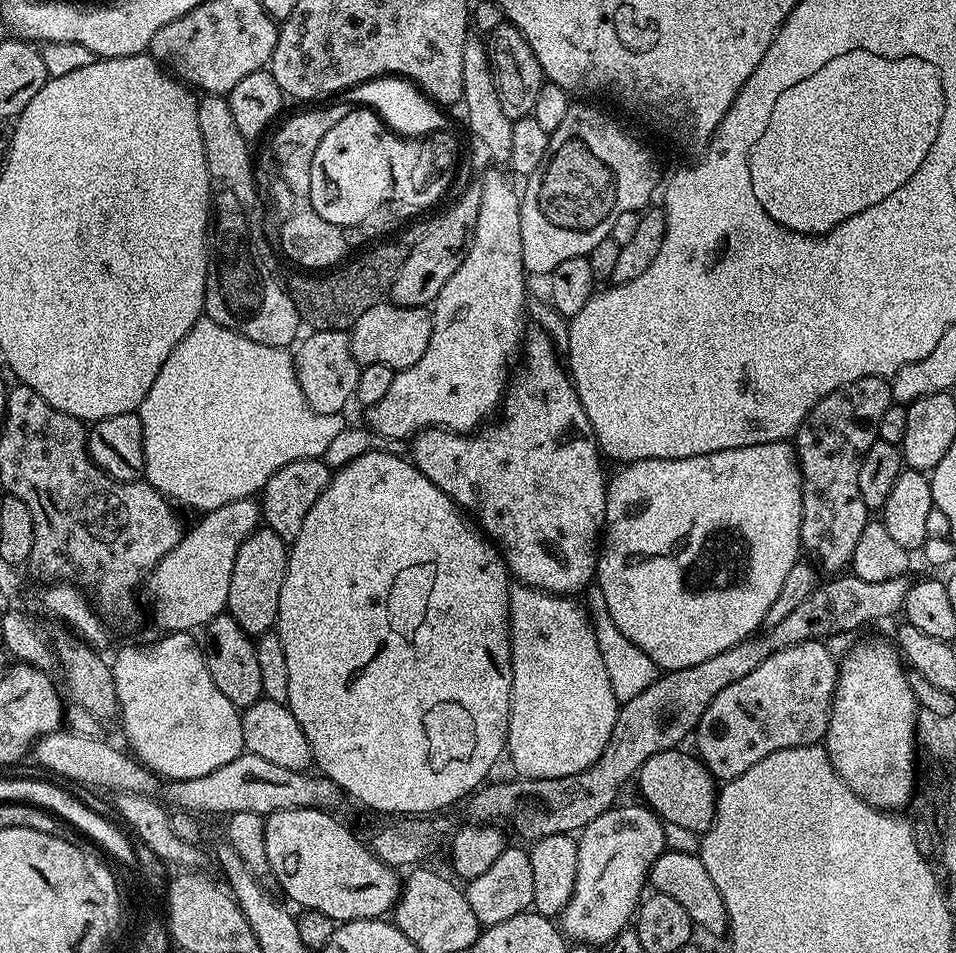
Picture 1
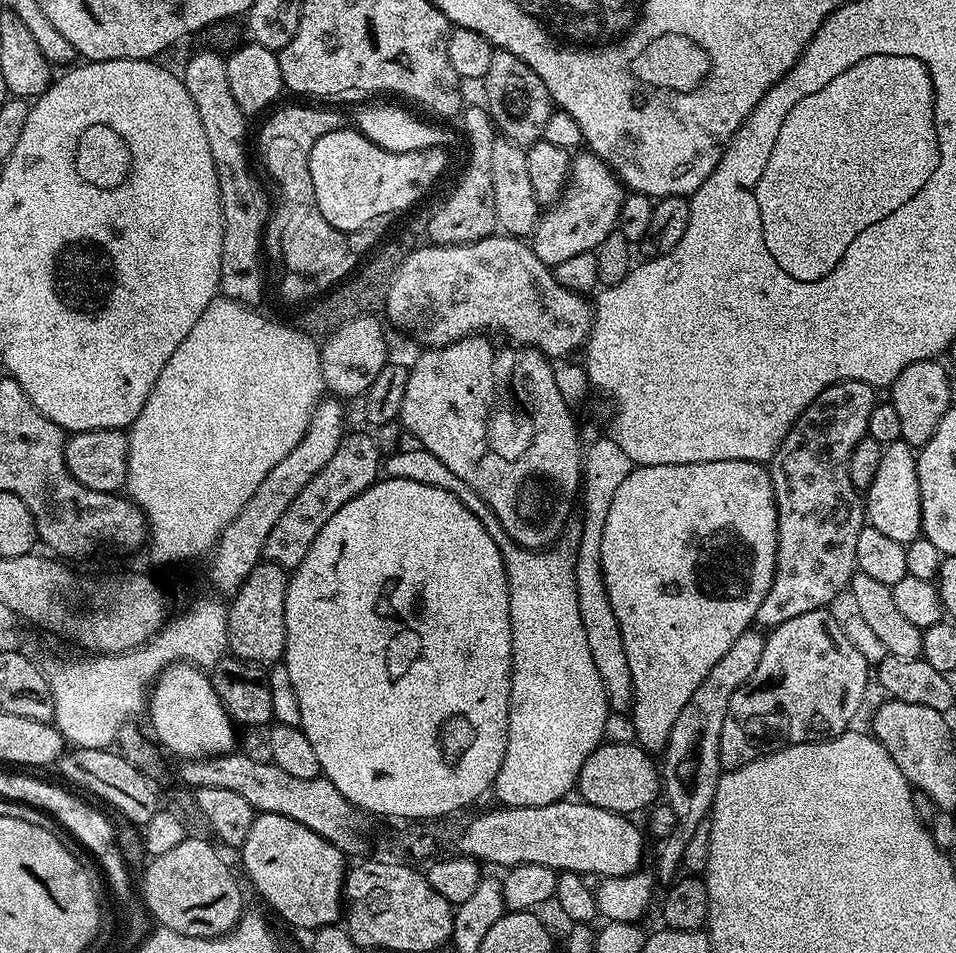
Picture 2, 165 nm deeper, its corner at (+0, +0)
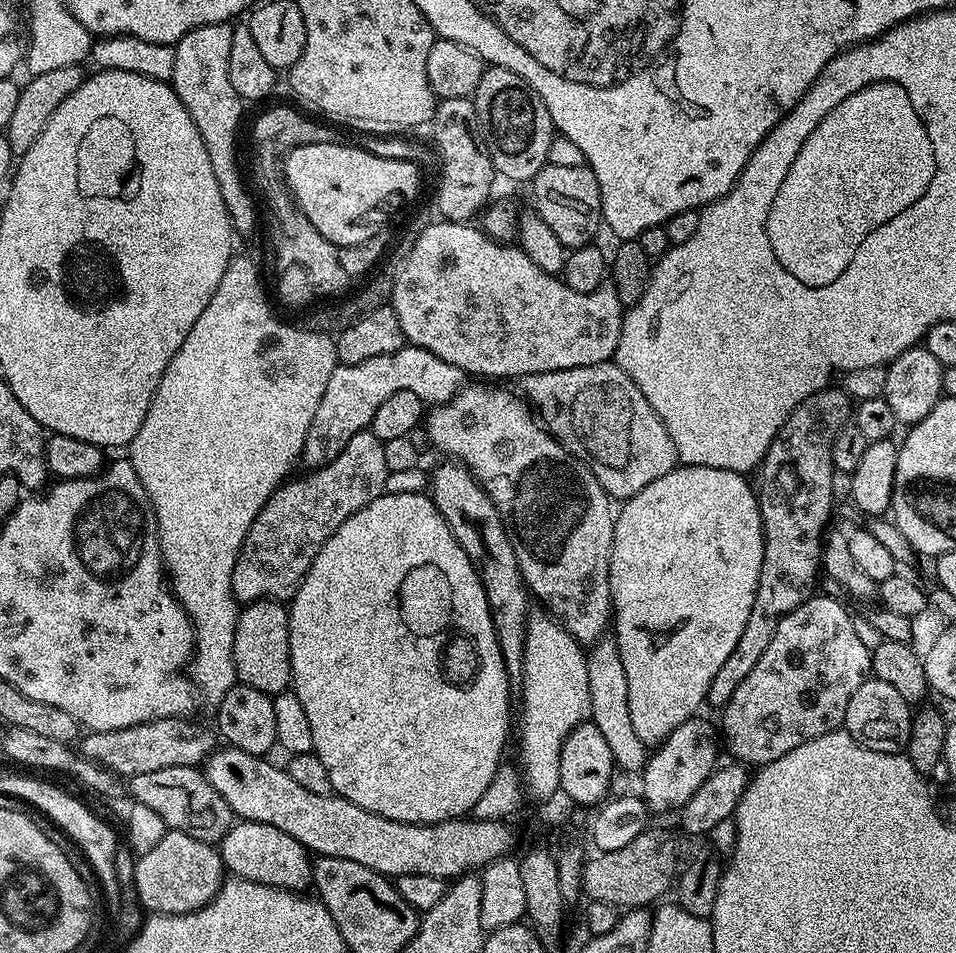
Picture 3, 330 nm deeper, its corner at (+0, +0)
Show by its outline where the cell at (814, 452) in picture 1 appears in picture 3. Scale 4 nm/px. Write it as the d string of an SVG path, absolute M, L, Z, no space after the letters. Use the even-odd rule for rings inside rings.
M829 386L821 392L815 392L810 398L803 400L786 418L782 430L770 442L768 453L760 463L760 488L758 484L758 499L760 502L760 517L764 523L764 553L762 554L762 570L758 574L758 590L754 594L754 606L750 606L750 619L738 637L738 646L730 653L730 658L722 662L718 674L714 674L714 682L710 682L707 707L723 709L730 702L734 690L742 686L742 678L754 670L758 658L766 654L766 646L770 646L770 638L778 630L778 622L790 614L790 610L798 610L802 602L806 602L817 591L816 579L822 576L822 557L824 542L829 531L828 523L832 520L832 503L836 500L836 479L838 473L832 464L832 447L838 430L849 423L854 412L853 401L848 399L843 388Z

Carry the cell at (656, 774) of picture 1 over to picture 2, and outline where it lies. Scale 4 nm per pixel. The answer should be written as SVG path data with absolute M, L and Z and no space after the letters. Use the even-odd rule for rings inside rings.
M635 742L608 743L601 743L590 754L590 758L586 758L580 777L576 779L579 799L585 804L621 814L633 814L632 812L640 812L643 808L651 809L662 796L662 776L657 761L655 764L652 761L655 759Z

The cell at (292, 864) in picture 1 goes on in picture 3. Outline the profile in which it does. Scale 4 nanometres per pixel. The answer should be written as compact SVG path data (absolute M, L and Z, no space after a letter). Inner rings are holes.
M240 820L233 823L230 831L220 840L218 851L225 869L233 877L299 893L312 884L313 857L302 846L302 842L290 838L290 834L286 834L286 830L278 830L278 826Z

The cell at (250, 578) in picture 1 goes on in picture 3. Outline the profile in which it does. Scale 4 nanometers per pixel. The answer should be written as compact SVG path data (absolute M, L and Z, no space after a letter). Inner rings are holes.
M256 600L245 604L236 613L234 630L234 666L239 683L254 686L269 694L289 691L292 677L290 662L290 612L281 601Z

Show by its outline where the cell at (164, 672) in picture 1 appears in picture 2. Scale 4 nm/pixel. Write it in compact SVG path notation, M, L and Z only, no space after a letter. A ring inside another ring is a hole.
M183 662L160 673L151 693L146 716L152 719L151 735L161 740L180 758L203 758L233 751L234 721L222 706L205 669Z

